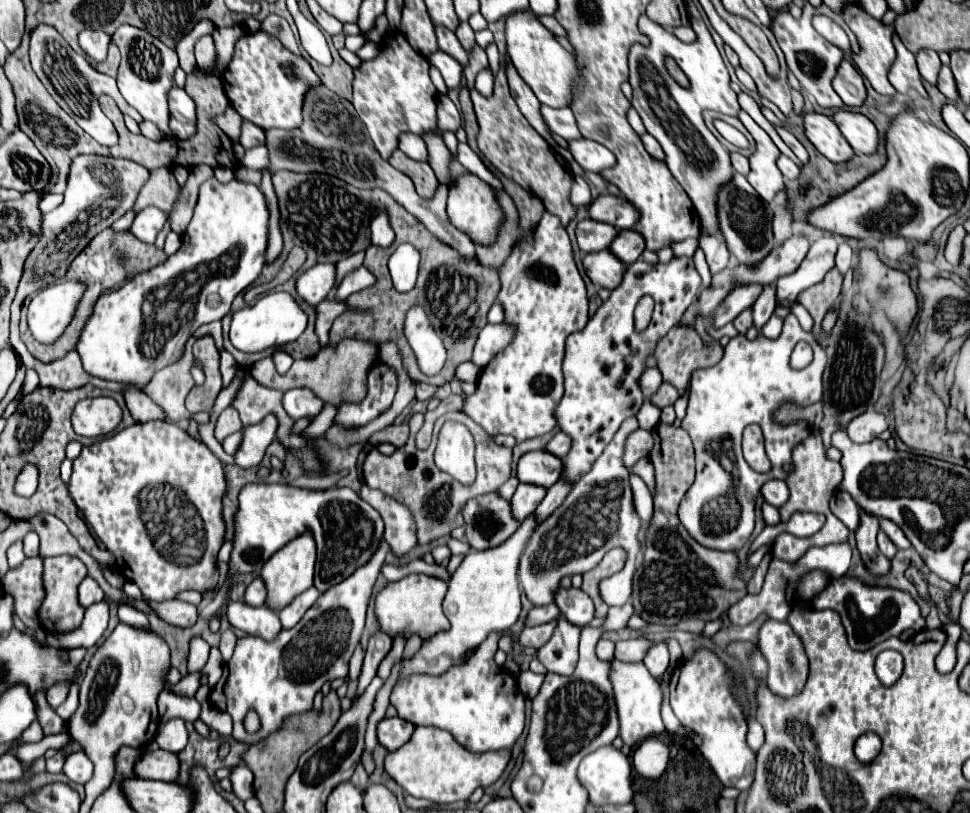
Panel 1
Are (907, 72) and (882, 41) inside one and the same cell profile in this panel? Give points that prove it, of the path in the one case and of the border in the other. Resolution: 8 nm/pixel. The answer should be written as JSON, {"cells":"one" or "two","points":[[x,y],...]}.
{"cells":"two","points":[[896,36],[893,37],[893,43],[896,47],[897,58],[889,71],[888,80],[897,90],[897,93]]}

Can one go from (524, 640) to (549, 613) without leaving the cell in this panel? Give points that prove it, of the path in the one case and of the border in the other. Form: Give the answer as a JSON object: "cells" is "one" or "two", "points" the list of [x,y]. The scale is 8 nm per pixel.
{"cells":"two","points":[[525,627],[539,626],[540,624],[555,621]]}

